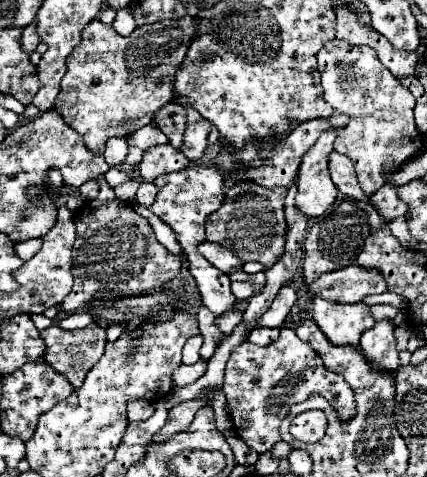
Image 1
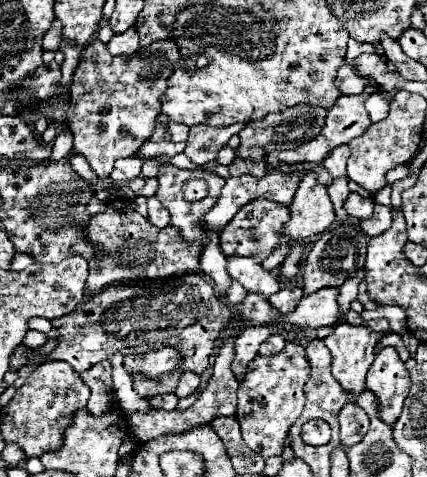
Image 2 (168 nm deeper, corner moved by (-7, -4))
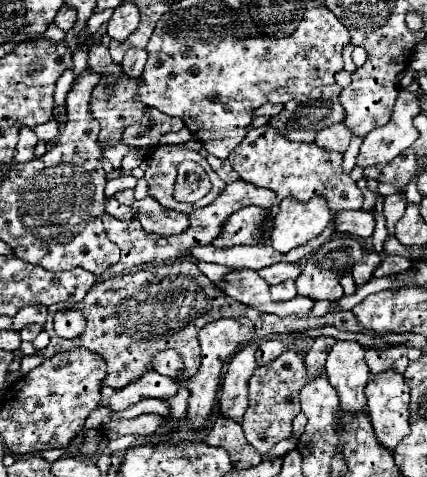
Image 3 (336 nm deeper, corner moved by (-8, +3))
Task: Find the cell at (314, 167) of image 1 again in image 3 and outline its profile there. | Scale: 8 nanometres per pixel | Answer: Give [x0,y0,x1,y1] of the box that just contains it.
[270,195,332,253]

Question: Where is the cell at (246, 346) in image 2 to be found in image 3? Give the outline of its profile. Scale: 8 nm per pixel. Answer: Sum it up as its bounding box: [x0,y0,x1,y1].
[221,341,258,419]

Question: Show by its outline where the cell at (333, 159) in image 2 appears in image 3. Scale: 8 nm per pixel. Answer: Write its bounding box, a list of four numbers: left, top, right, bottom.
[314,123,352,153]

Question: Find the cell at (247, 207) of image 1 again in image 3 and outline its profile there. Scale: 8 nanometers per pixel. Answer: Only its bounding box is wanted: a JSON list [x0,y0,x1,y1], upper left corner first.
[214,205,268,247]

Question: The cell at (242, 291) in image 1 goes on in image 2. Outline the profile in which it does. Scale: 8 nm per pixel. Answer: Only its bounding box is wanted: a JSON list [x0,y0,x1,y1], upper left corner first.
[227,280,247,304]

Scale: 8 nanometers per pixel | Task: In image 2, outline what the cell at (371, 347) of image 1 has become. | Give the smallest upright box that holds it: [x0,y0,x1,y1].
[367,348,409,424]

